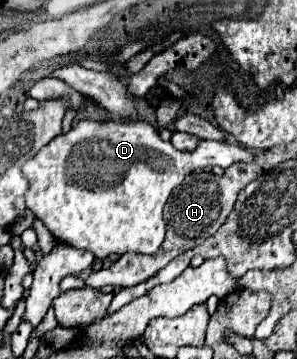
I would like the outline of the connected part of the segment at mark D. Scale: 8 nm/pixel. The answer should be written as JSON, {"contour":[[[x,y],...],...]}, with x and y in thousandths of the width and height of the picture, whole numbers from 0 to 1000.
{"contour":[[[276,329],[263,334],[236,368],[189,379],[168,401],[155,401],[108,446],[81,457],[81,485],[101,507],[88,540],[88,574],[108,596],[148,618],[182,663],[242,691],[303,696],[323,719],[357,719],[370,708],[525,708],[539,680],[552,674],[559,618],[545,607],[552,568],[586,518],[606,518],[613,501],[653,468],[694,462],[747,462],[768,468],[795,451],[855,451],[862,429],[822,407],[754,401],[721,390],[680,390],[673,412],[646,423],[606,423],[572,396],[552,396],[532,362],[478,334],[377,334],[330,340]]]}

